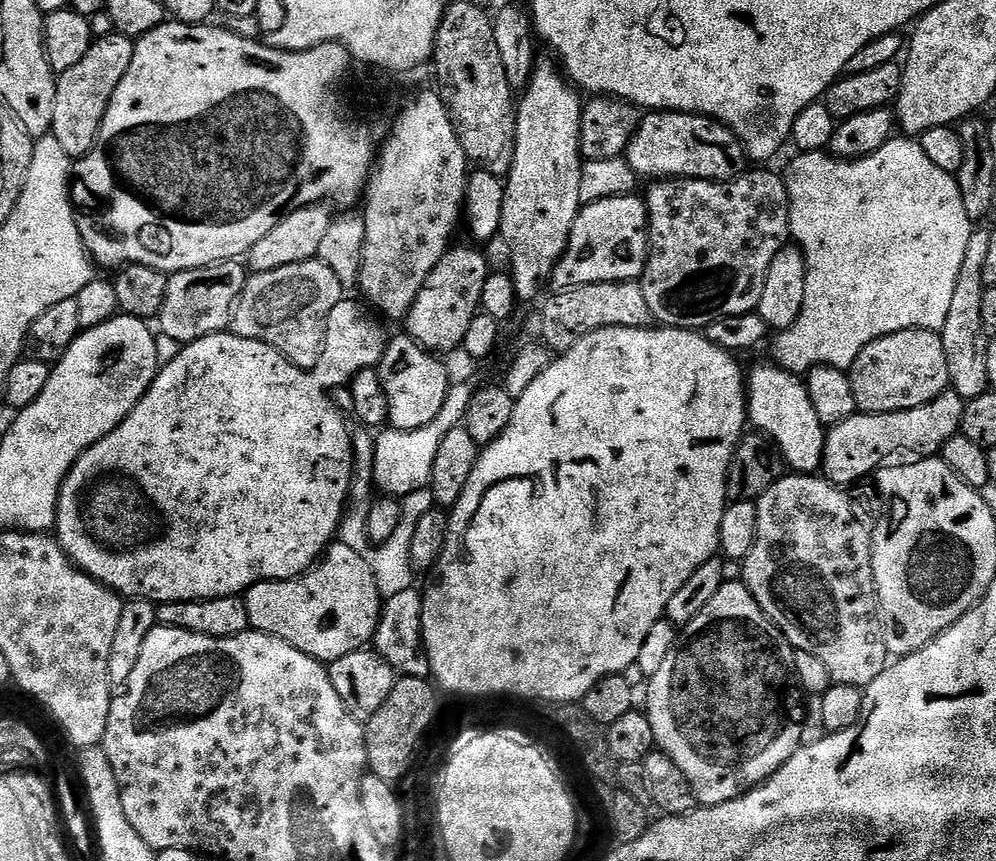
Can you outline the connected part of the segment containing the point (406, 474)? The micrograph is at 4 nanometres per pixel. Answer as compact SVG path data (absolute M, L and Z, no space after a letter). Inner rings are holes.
M468 380L462 381L461 384L453 383L449 387L446 402L442 402L442 410L438 414L438 418L434 418L434 422L409 432L389 427L375 437L376 453L374 454L373 478L375 487L385 497L405 498L412 491L418 491L420 488L431 485L434 458L438 455L438 445L442 443L442 438L446 438L446 434L450 434L450 430L461 427L476 389L477 385L471 384Z

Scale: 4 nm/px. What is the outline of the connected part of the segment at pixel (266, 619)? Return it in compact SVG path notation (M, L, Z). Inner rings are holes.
M341 542L329 544L319 563L304 575L292 580L263 580L243 593L243 598L255 631L282 638L321 662L367 649L376 639L382 607L370 566L361 554Z

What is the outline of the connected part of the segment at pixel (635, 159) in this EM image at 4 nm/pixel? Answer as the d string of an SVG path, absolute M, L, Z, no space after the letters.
M652 110L641 119L634 138L628 143L628 164L637 177L661 180L735 180L750 168L744 143L724 124L693 112Z

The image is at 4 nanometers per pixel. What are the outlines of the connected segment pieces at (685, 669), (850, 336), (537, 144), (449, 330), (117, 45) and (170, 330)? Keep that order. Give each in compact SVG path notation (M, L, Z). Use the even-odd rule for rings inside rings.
M725 582L718 590L718 594L714 594L714 598L710 598L709 604L702 609L702 614L698 614L698 618L694 618L694 622L683 625L675 648L659 667L658 674L654 674L647 681L648 708L646 707L646 715L650 722L650 730L654 730L656 748L667 754L674 762L674 766L678 766L678 770L682 770L682 774L686 774L686 782L690 782L690 786L694 790L697 805L713 808L719 804L734 802L738 798L742 798L760 785L767 784L768 779L780 771L783 764L790 762L790 758L795 752L800 751L802 716L799 711L796 713L796 707L799 704L801 707L802 689L800 681L796 679L796 654L797 651L792 647L792 643L780 633L778 626L774 626L774 622L758 606L758 602L743 582Z
M893 138L887 140L874 154L861 160L842 160L827 151L800 152L782 172L784 185L788 191L788 231L795 241L806 262L806 298L804 308L798 314L792 328L783 329L776 341L773 339L771 359L779 367L795 376L803 377L811 368L843 368L851 369L852 363L862 354L870 342L883 336L889 336L902 330L925 329L927 332L940 332L946 323L950 302L953 300L954 286L957 285L958 272L965 261L966 248L974 231L974 223L967 217L966 209L959 192L957 177L950 172L938 170L930 158L926 158L926 150L922 150L919 139Z
M541 59L532 72L528 87L523 89L516 110L516 153L512 169L504 185L500 236L512 259L510 275L516 295L521 301L532 300L540 287L551 281L552 271L568 248L576 215L580 213L579 190L582 186L582 153L580 151L580 120L584 116L582 96L567 76L551 59Z
M453 247L438 266L430 270L430 278L426 278L414 306L408 311L407 335L433 354L445 354L455 348L457 351L463 345L470 322L474 322L476 313L481 311L482 286L486 286L489 275L488 260L478 249Z
M117 34L101 40L93 39L90 50L86 50L86 58L56 76L54 122L50 134L58 138L58 143L68 156L79 158L96 147L104 115L110 106L110 98L130 70L135 49L133 37L130 36Z
M239 259L171 273L168 278L166 302L158 317L159 331L174 338L181 346L215 332L229 331L232 312L236 309L249 275L247 267Z

